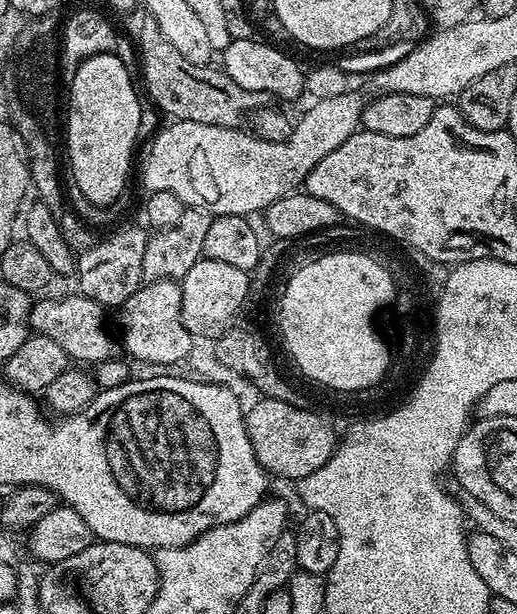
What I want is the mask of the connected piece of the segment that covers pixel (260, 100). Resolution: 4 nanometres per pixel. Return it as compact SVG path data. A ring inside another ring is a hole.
M142 19L141 33L137 44L141 47L141 72L145 75L145 88L149 96L174 121L187 120L204 125L236 128L242 125L241 120L251 110L256 111L266 103L264 93L243 90L233 78L220 67L214 65L187 62L159 30L154 20Z

